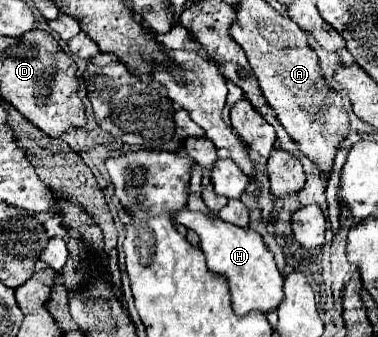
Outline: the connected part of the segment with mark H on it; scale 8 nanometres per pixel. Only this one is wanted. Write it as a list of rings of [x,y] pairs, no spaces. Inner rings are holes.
[[[187,208],[177,212],[175,220],[179,224],[183,224],[185,228],[191,228],[199,234],[201,250],[207,258],[209,270],[223,274],[229,280],[231,304],[233,304],[233,310],[237,316],[245,316],[255,310],[267,314],[267,312],[273,312],[281,306],[281,302],[283,302],[283,274],[279,278],[275,258],[267,250],[263,238],[257,232],[223,222],[219,216],[211,218],[201,212],[191,212]]]

